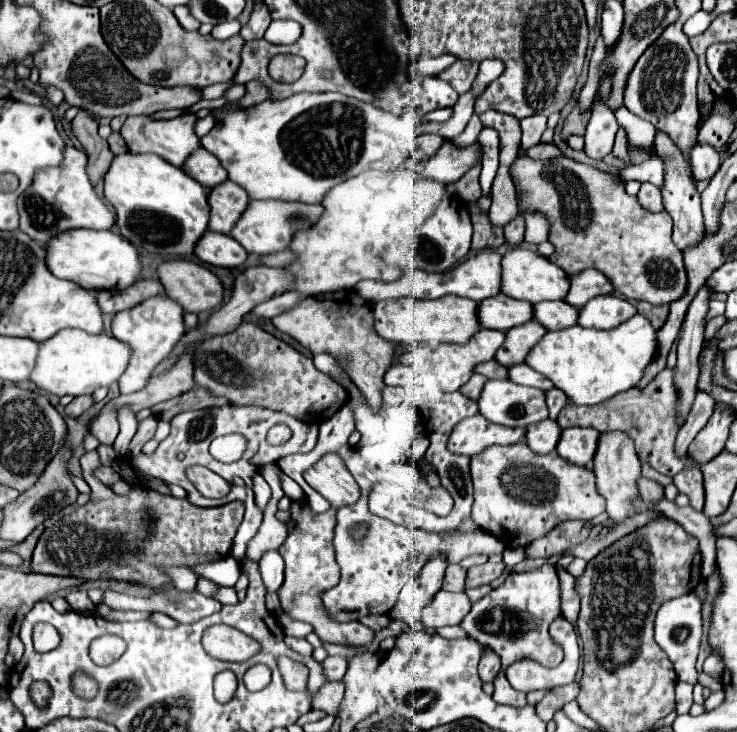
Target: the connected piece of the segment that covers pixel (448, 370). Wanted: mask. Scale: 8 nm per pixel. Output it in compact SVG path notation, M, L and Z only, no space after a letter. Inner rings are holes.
M481 328L467 344L441 344L429 356L433 372L445 392L455 392L475 374L475 366L487 362L503 346L505 334Z

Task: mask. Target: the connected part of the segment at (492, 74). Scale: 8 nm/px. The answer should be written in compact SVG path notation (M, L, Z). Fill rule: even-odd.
M495 58L483 60L479 66L479 76L477 76L473 88L487 88L497 76L503 74L503 68L505 68L505 64L501 60L495 60Z

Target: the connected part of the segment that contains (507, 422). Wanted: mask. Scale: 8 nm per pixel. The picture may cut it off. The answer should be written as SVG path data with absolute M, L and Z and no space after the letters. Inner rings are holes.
M489 380L479 398L481 414L503 426L527 426L549 418L545 392L511 380Z

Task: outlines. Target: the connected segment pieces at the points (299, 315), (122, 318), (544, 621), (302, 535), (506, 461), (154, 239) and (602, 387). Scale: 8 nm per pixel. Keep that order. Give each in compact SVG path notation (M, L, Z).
M341 290L335 294L317 294L303 300L297 308L287 310L273 318L277 330L293 336L313 354L327 352L331 356L347 354L349 356L349 374L353 384L361 390L367 406L373 414L381 414L383 410L383 376L387 368L393 364L393 348L395 344L381 338L373 328L373 314L371 306L359 298L353 290Z
M155 296L151 300L141 302L139 306L127 310L127 312L115 314L111 330L113 330L115 338L119 338L119 340L123 340L135 348L135 356L133 356L127 372L119 380L121 394L133 394L133 392L143 390L147 386L155 366L161 360L165 360L173 352L177 342L183 338L183 334L185 334L183 308L167 296Z
M543 564L537 570L523 574L509 574L505 582L491 590L483 600L475 602L471 612L461 622L461 628L467 630L471 638L493 648L501 658L499 676L493 680L495 694L493 700L509 706L527 706L527 694L511 690L511 684L505 678L505 668L523 658L535 660L547 668L553 668L561 662L563 652L549 636L549 624L561 616L561 584L551 564Z
M303 502L291 504L291 522L289 522L289 536L279 548L279 554L285 560L285 582L279 588L277 596L281 602L283 614L295 620L303 620L313 626L313 632L331 644L351 644L351 646L365 646L373 640L375 632L361 622L335 622L327 616L327 610L319 598L319 592L333 588L339 582L339 566L335 562L335 550L331 548L335 526L335 510L325 512L323 516L311 514L309 506Z
M523 442L493 446L473 456L471 478L475 486L471 518L481 530L505 540L509 546L525 546L549 534L563 520L591 520L605 512L605 500L597 492L591 470L575 466L557 454L539 456Z
M127 152L115 156L105 174L105 198L111 202L111 206L117 212L117 226L121 230L121 236L131 244L135 244L137 248L163 258L179 258L179 256L193 254L195 244L207 232L207 224L209 224L211 208L207 206L207 196L209 192L197 180L191 180L191 176L187 176L181 168L167 164L161 156L155 154Z
M637 314L613 330L595 330L571 326L557 332L547 332L543 340L529 352L525 364L547 376L559 390L563 390L573 404L595 406L611 396L635 388L645 368L659 354L657 330L651 322Z

